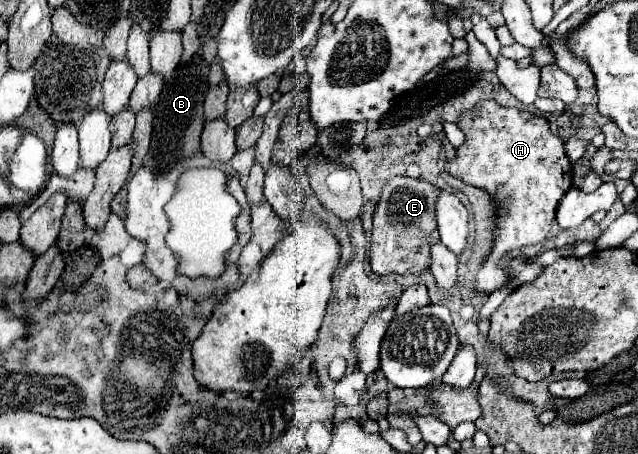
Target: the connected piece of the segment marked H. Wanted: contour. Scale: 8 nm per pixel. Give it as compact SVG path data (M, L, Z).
M493 99L465 109L457 119L457 127L465 133L465 143L455 149L453 159L447 159L445 171L487 191L493 199L497 227L493 247L471 283L477 293L493 293L509 283L503 257L509 251L537 245L549 235L557 205L573 185L573 165L565 155L563 141L549 131L545 117L501 107Z

